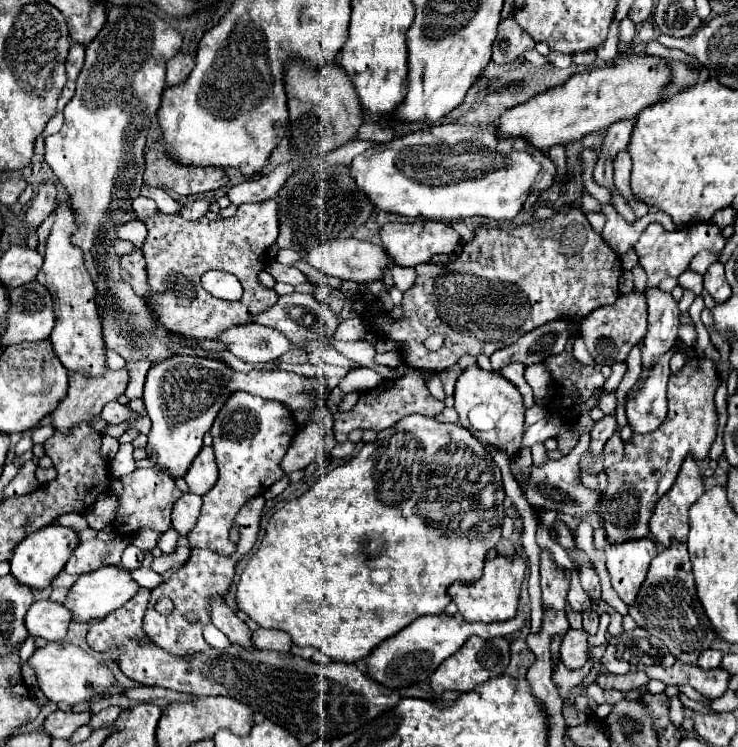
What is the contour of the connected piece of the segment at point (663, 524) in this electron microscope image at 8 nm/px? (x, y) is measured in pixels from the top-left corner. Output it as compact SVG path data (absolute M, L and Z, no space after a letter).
M687 457L681 465L675 485L657 503L651 517L651 533L661 545L669 545L671 539L685 543L689 535L689 507L705 493L703 477L697 463Z

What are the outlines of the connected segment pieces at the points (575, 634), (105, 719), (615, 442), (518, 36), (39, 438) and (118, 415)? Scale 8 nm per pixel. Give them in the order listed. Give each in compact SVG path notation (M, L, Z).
M569 629L561 643L561 663L567 669L581 669L587 663L587 633Z
M107 707L95 715L91 715L91 721L89 721L89 727L91 729L101 729L101 727L107 727L107 725L113 725L115 717L121 713L119 707Z
M615 433L615 435L607 441L603 455L605 455L605 467L617 463L617 461L623 457L623 439L619 437L619 433Z
M507 17L499 25L499 35L493 43L493 61L497 65L513 63L517 61L525 51L531 51L535 47L535 41L529 33L525 33L523 27L513 17Z
M45 425L45 427L37 427L37 429L33 429L33 433L31 433L31 439L33 439L33 443L37 445L37 443L45 443L51 435L55 433L55 429L51 427L51 425Z
M111 401L109 405L105 405L101 413L101 419L107 423L125 423L127 417L131 417L131 407L121 405L119 401Z

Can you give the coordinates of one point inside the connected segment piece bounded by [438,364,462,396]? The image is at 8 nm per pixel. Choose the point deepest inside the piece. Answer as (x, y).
(449, 377)

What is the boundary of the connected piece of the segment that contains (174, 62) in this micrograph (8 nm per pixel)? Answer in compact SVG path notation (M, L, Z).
M177 53L171 61L167 61L167 87L185 83L189 73L193 71L193 65L195 65L195 57L187 53Z

